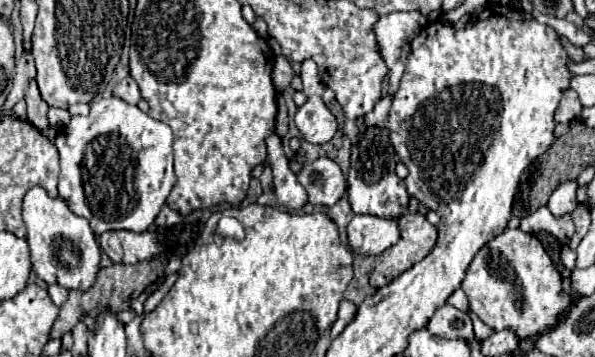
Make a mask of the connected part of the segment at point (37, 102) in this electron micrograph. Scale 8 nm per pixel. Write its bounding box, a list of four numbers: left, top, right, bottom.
[25,79,55,131]

